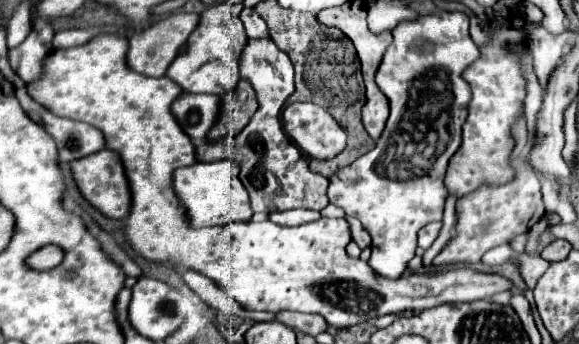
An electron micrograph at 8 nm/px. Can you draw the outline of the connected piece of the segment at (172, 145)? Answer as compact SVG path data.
M96 36L84 46L56 50L44 60L44 74L38 82L28 84L28 92L34 100L44 104L50 112L82 120L96 126L104 132L106 146L116 150L124 162L128 182L132 184L132 210L126 222L126 238L132 248L152 262L172 262L184 270L196 270L220 284L234 300L238 300L248 310L296 310L296 312L314 312L324 316L330 326L350 328L362 322L374 322L384 314L398 314L404 310L426 310L440 304L458 304L472 302L480 298L492 298L498 292L512 288L512 282L500 274L486 274L472 268L450 268L434 274L404 274L396 280L376 276L368 262L360 258L350 258L346 246L350 238L350 226L344 218L320 218L316 222L300 226L280 226L270 220L266 222L232 222L226 226L204 226L192 228L188 224L186 210L178 200L172 188L172 174L176 168L196 164L196 148L190 136L180 128L172 116L172 100L182 92L168 76L150 78L138 74L126 64L128 40L120 36Z

